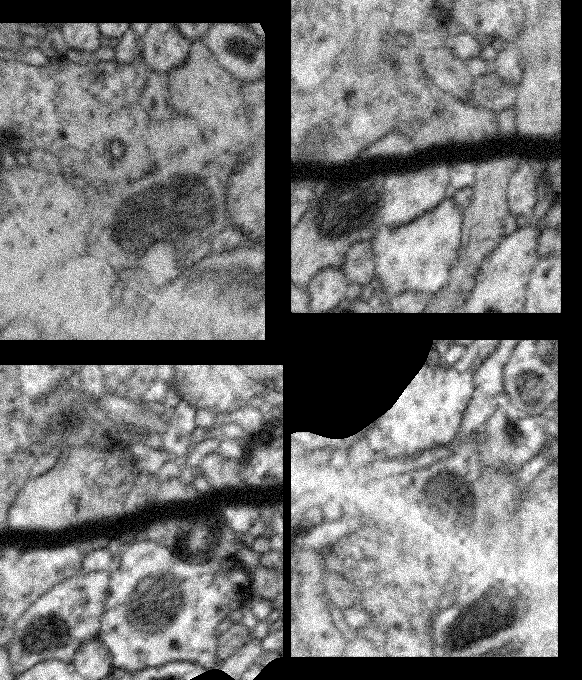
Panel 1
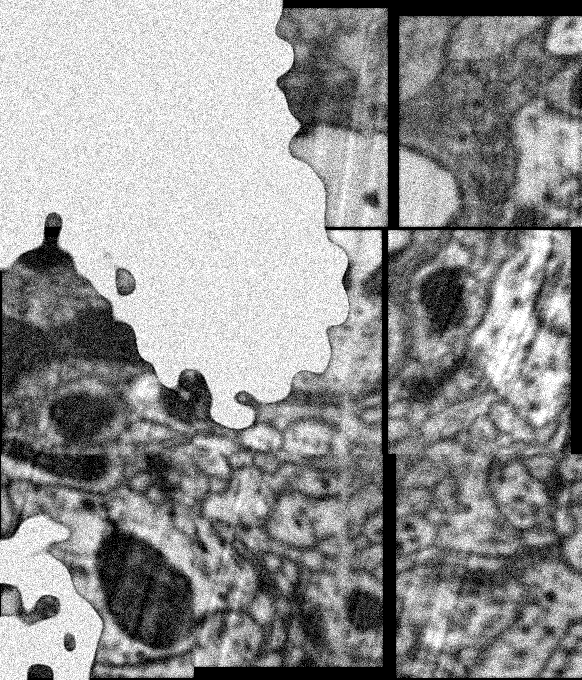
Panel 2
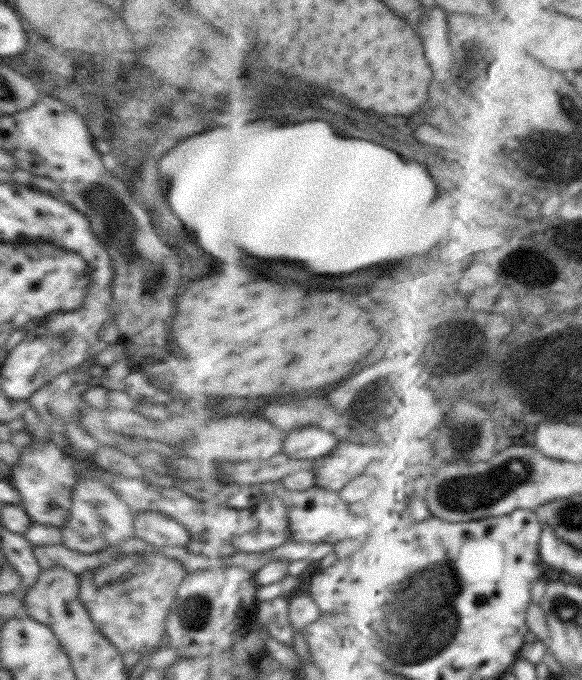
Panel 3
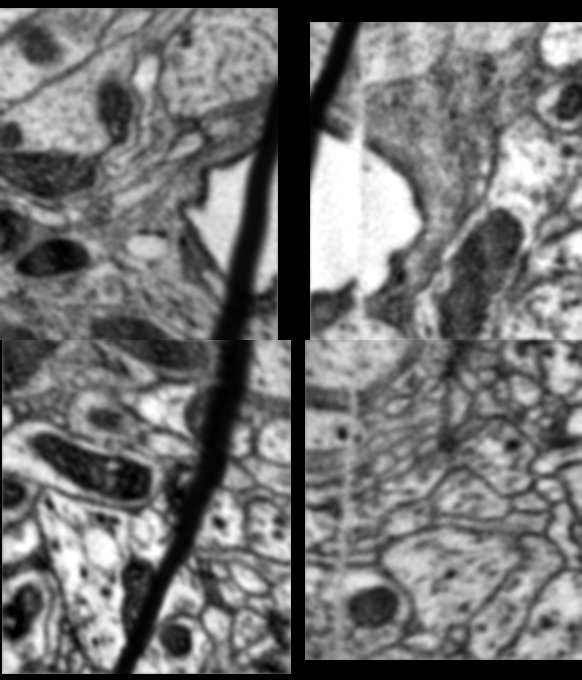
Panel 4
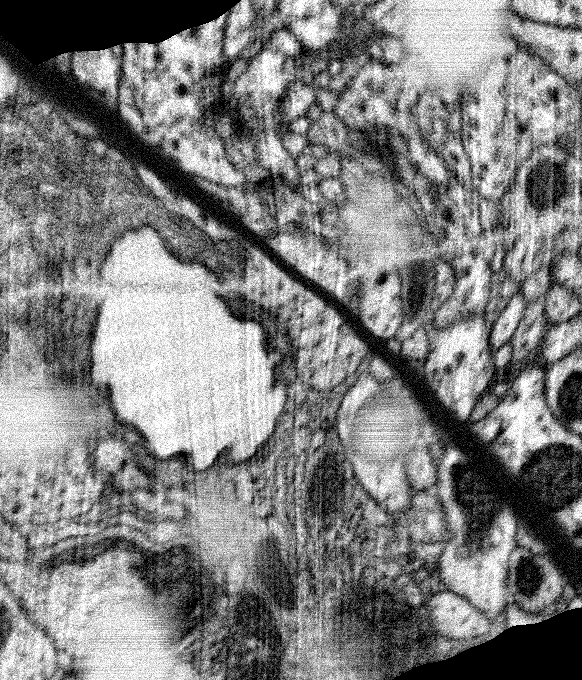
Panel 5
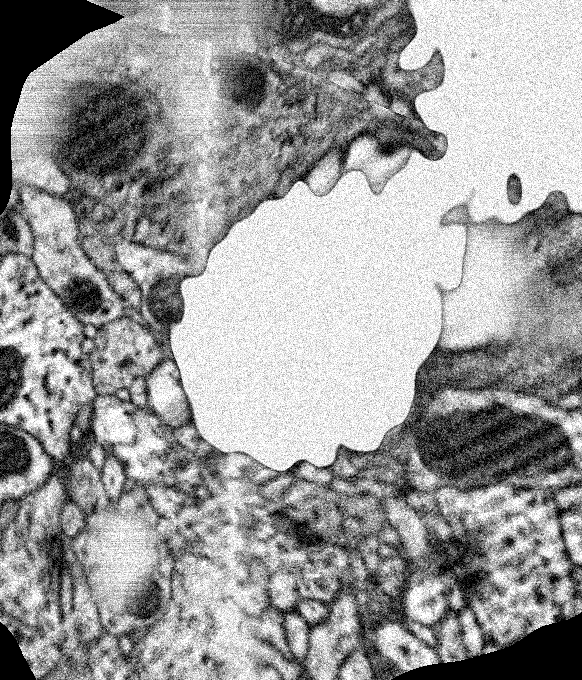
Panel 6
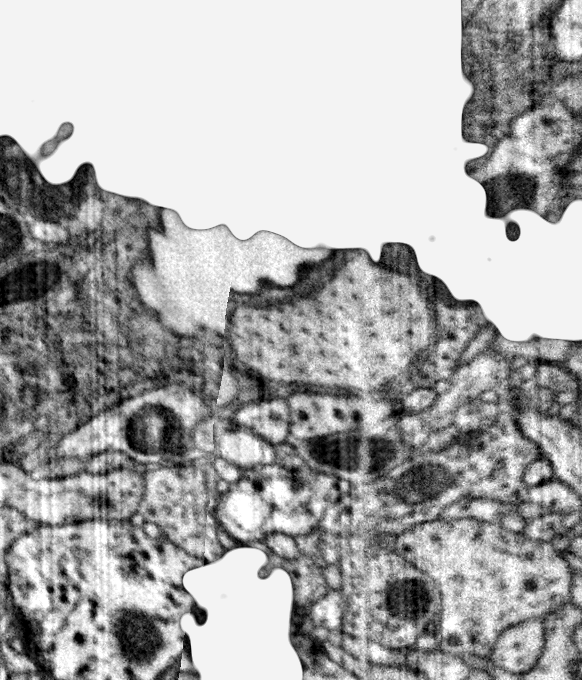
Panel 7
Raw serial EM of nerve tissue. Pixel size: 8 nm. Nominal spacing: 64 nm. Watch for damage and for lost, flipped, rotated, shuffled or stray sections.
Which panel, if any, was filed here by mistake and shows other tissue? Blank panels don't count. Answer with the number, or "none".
1

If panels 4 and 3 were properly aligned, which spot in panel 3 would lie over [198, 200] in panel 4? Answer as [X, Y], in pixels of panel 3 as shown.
[437, 184]

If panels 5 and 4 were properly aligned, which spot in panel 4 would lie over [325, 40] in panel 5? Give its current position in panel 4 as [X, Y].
[574, 420]

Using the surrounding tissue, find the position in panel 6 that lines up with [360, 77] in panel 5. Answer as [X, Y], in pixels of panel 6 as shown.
[332, 590]

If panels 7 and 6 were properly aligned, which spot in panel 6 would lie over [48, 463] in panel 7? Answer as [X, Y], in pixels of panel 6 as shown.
[92, 241]

